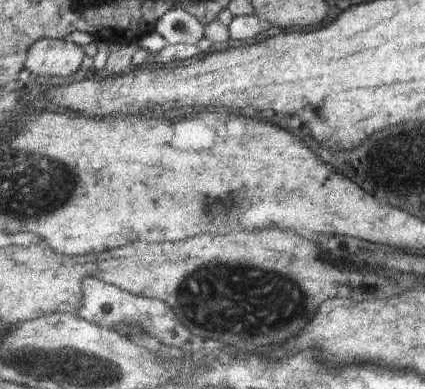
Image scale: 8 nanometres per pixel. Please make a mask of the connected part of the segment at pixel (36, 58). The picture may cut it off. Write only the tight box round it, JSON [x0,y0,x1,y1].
[25,38,84,77]

